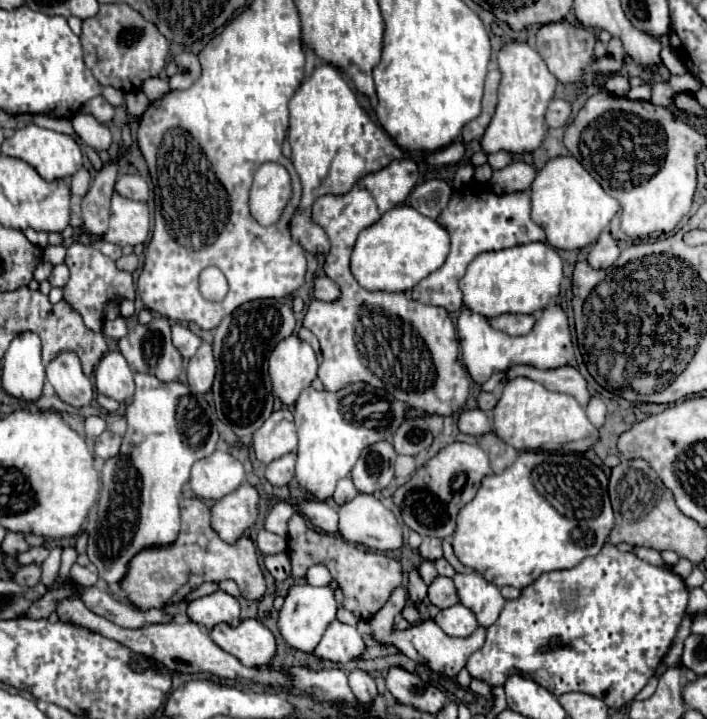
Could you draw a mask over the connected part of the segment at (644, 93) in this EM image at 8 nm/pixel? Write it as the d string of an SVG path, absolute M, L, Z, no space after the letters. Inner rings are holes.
M649 83L641 85L641 87L631 87L631 91L627 93L629 99L641 99L641 101L649 101L651 99L651 87Z

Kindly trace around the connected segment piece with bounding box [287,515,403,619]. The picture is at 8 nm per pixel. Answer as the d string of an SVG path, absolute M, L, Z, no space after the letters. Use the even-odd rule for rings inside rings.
M293 515L289 519L289 535L287 535L287 555L291 559L291 575L293 577L305 577L307 569L311 565L325 565L333 579L339 583L343 591L343 607L349 609L359 619L369 619L377 609L385 605L391 591L401 585L403 571L399 561L375 553L371 549L357 547L353 543L347 543L345 539L329 533L319 533L307 525L307 521L301 515Z

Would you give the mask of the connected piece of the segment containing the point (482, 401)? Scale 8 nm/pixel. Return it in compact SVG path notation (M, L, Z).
M481 391L479 397L477 397L477 405L479 405L483 411L491 411L491 409L497 405L497 397L495 397L495 393Z

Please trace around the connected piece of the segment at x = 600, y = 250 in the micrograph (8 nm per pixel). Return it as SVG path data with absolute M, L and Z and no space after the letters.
M603 231L599 235L597 243L591 247L587 261L593 269L609 269L617 261L619 253L621 253L621 249L619 249L617 241L613 239L613 235L609 231Z

